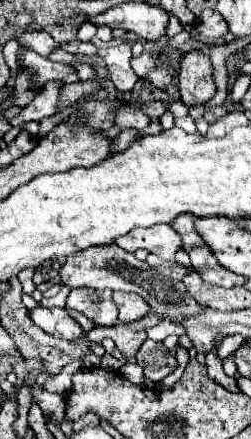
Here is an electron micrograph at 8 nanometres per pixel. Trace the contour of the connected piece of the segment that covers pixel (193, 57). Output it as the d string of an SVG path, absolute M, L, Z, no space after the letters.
M194 49L180 63L180 95L186 105L200 105L214 97L214 67L206 49Z

